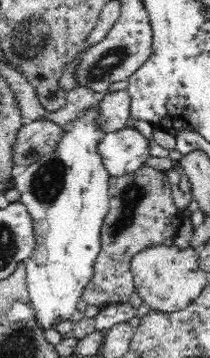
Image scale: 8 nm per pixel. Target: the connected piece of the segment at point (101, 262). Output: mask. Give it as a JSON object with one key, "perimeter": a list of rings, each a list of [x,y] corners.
{"perimeter":[[[144,165],[128,175],[109,177],[109,182],[110,208],[101,230],[102,250],[94,264],[94,278],[84,291],[82,299],[90,305],[96,305],[99,309],[116,303],[130,303],[133,293],[135,293],[134,272],[130,267],[133,258],[150,247],[173,247],[177,232],[184,219],[172,200],[170,181],[166,172],[162,170]]]}

